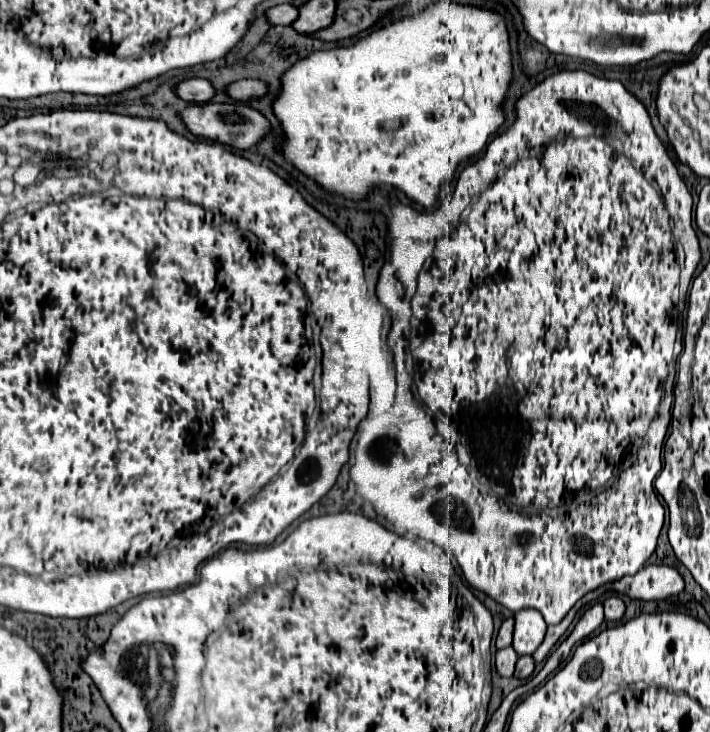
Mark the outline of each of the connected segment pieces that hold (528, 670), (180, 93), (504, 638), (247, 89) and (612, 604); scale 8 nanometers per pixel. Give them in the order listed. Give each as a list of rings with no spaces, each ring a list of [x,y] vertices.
[[[522,656],[522,658],[518,658],[518,662],[516,662],[516,670],[514,670],[514,676],[524,680],[524,678],[528,678],[532,672],[534,672],[534,660],[532,660],[530,656]]]
[[[190,78],[190,80],[184,80],[180,84],[176,84],[174,88],[176,96],[186,100],[186,102],[208,102],[212,96],[214,96],[214,88],[208,80],[204,78]]]
[[[508,618],[502,622],[500,632],[496,636],[496,648],[506,648],[512,644],[512,630],[514,630],[514,620]]]
[[[238,80],[238,82],[228,84],[224,92],[236,102],[248,102],[252,98],[266,94],[266,84],[260,80]]]
[[[610,596],[604,600],[604,616],[606,620],[620,620],[624,616],[624,602],[618,596]]]

